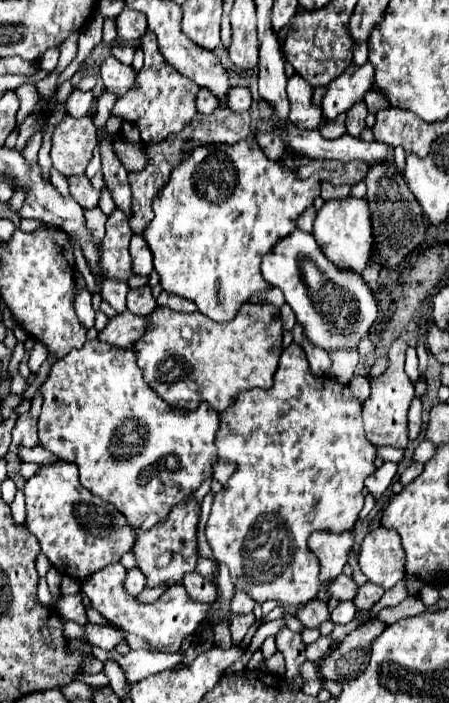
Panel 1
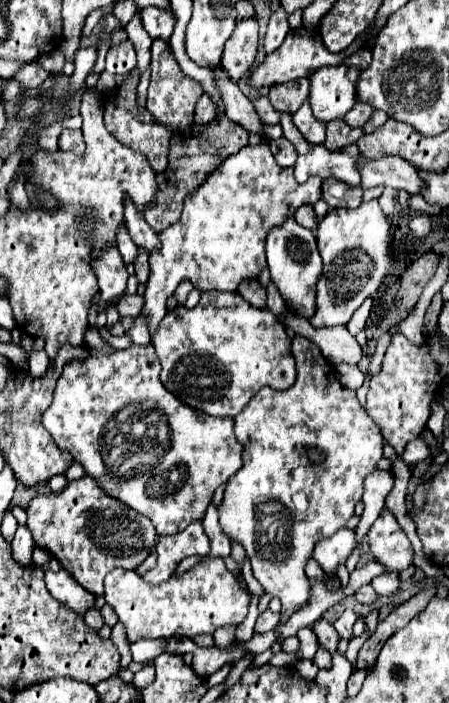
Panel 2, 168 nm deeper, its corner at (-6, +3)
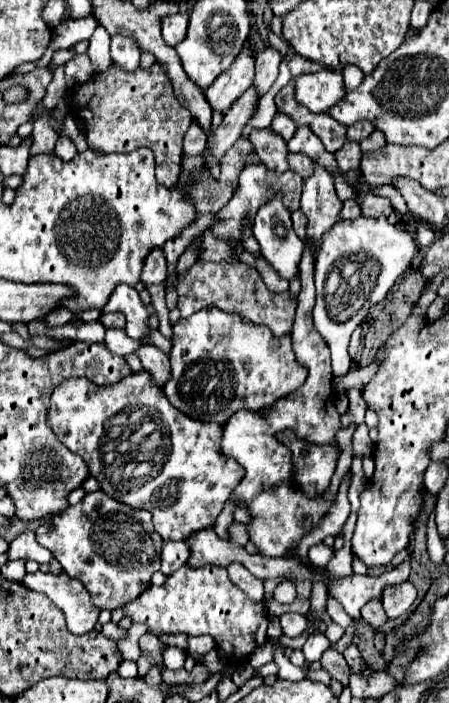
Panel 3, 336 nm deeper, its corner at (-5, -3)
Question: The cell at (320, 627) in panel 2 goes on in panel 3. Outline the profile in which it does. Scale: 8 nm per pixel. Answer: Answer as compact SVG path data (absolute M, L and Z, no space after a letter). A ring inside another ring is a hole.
M329 647L329 649L323 653L321 665L323 665L323 669L325 669L333 679L337 679L337 681L341 681L343 685L347 685L347 681L349 681L349 665L345 663L343 655L341 655L335 647Z

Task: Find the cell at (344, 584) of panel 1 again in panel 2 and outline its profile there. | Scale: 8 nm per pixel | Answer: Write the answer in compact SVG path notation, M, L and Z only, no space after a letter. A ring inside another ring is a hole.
M364 585L364 587L360 587L360 589L356 591L354 597L356 597L356 601L362 603L362 605L372 605L372 603L376 603L376 599L378 599L376 591L372 589L372 585Z

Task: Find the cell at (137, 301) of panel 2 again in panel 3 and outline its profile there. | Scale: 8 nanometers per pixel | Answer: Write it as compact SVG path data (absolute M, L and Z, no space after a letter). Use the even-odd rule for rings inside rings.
M109 313L109 315L103 315L101 317L101 323L105 325L105 327L115 327L115 329L125 329L125 315L121 315L121 313Z

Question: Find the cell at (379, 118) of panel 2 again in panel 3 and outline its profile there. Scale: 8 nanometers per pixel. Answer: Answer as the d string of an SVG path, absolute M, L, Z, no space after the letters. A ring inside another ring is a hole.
M377 129L365 139L365 141L361 141L359 143L361 145L361 149L363 151L373 151L373 149L377 149L377 147L383 147L385 145L385 135L383 133L379 133Z

